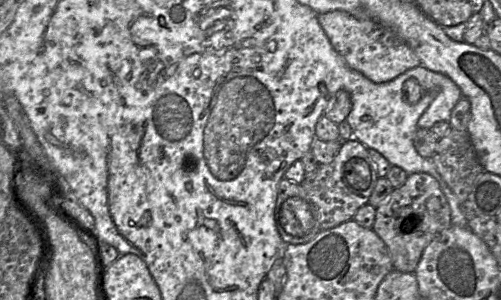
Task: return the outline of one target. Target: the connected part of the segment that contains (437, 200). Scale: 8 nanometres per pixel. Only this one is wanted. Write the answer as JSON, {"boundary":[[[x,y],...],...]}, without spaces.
{"boundary":[[[428,173],[409,174],[405,183],[394,188],[387,200],[376,208],[372,229],[390,252],[393,268],[414,273],[427,245],[451,224],[450,206],[438,181]]]}

